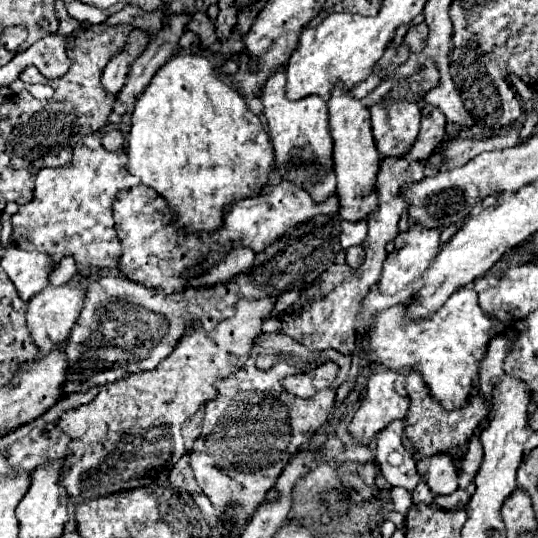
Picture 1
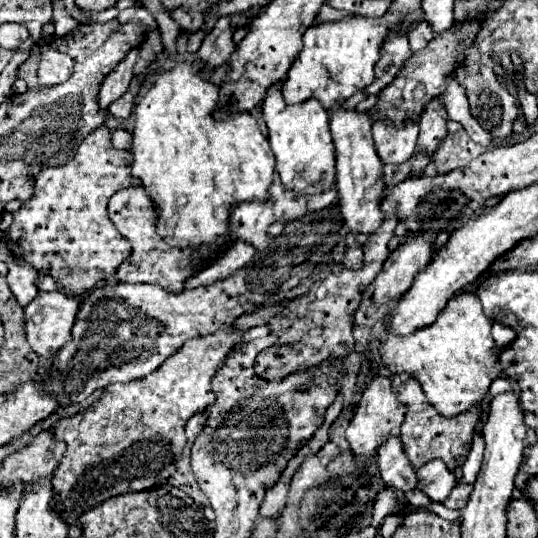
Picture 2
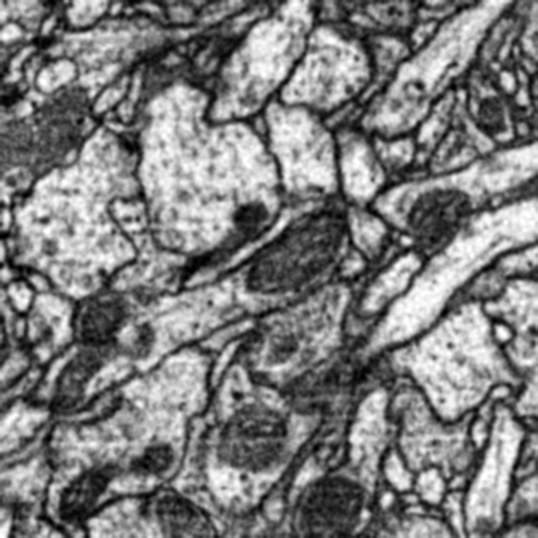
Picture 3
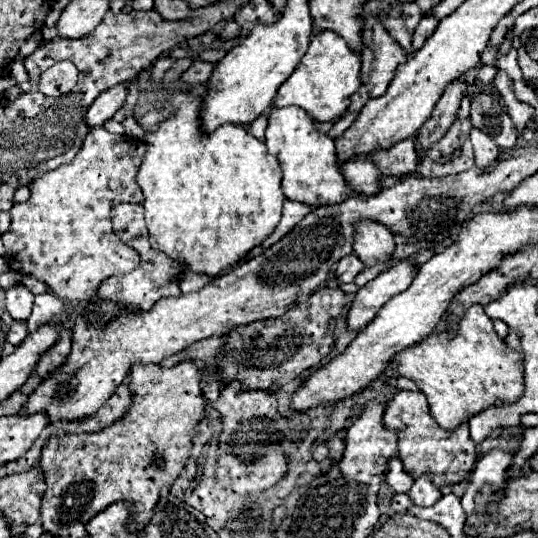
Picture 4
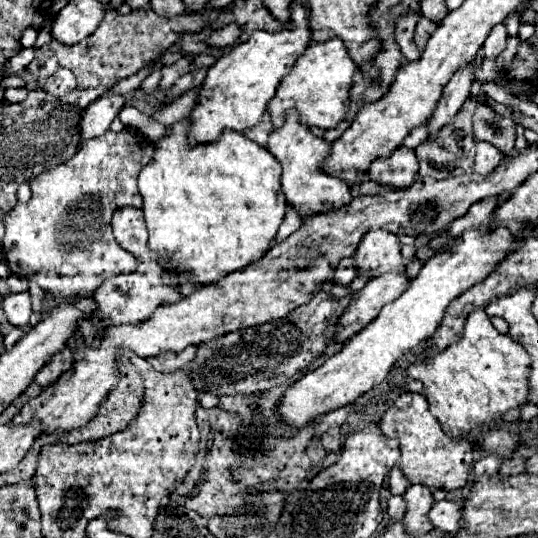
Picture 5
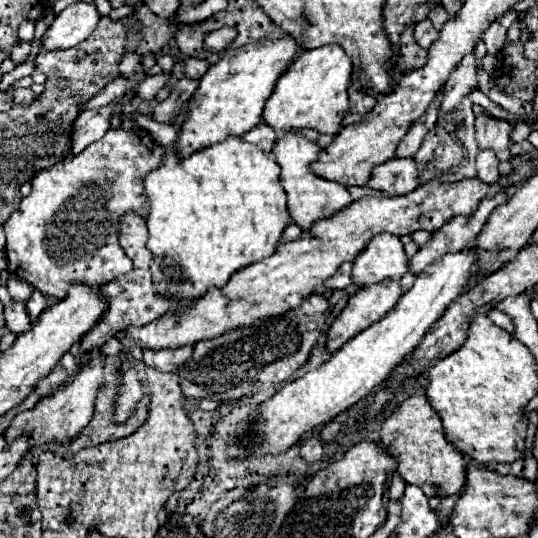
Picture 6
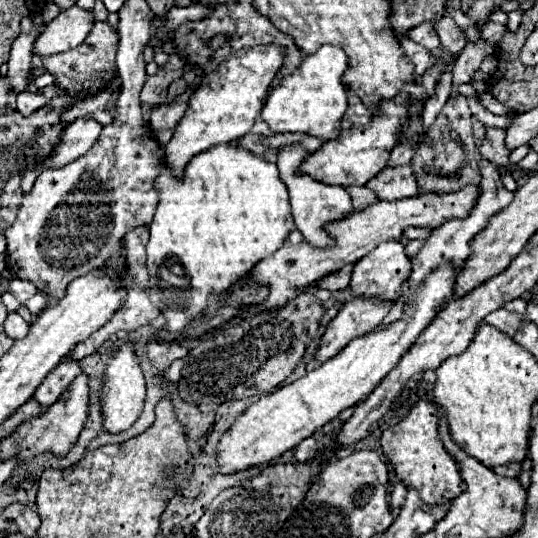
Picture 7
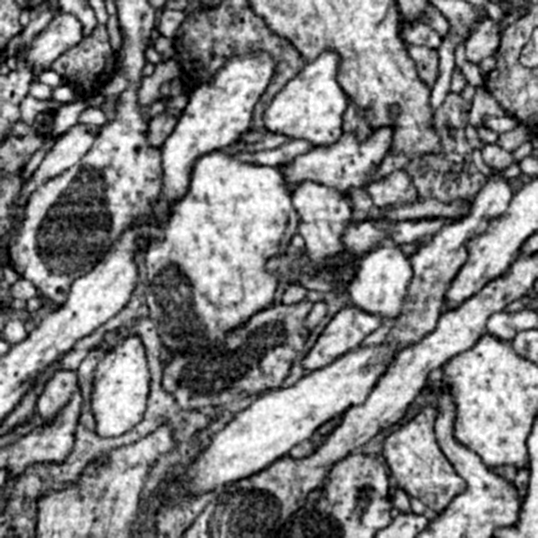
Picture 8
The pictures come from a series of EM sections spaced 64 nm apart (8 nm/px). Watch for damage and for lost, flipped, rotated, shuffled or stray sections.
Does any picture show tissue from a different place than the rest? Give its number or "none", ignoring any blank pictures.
none

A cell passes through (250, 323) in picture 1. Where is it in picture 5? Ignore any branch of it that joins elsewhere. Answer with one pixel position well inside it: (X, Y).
(128, 475)

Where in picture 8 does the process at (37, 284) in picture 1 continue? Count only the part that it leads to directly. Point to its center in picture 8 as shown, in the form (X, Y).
(14, 332)

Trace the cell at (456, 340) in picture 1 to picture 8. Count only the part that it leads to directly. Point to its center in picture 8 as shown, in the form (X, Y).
(498, 396)

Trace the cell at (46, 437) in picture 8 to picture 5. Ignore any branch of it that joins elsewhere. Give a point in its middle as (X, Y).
(265, 291)

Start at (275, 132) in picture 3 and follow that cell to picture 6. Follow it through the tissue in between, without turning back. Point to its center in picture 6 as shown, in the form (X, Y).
(310, 199)

